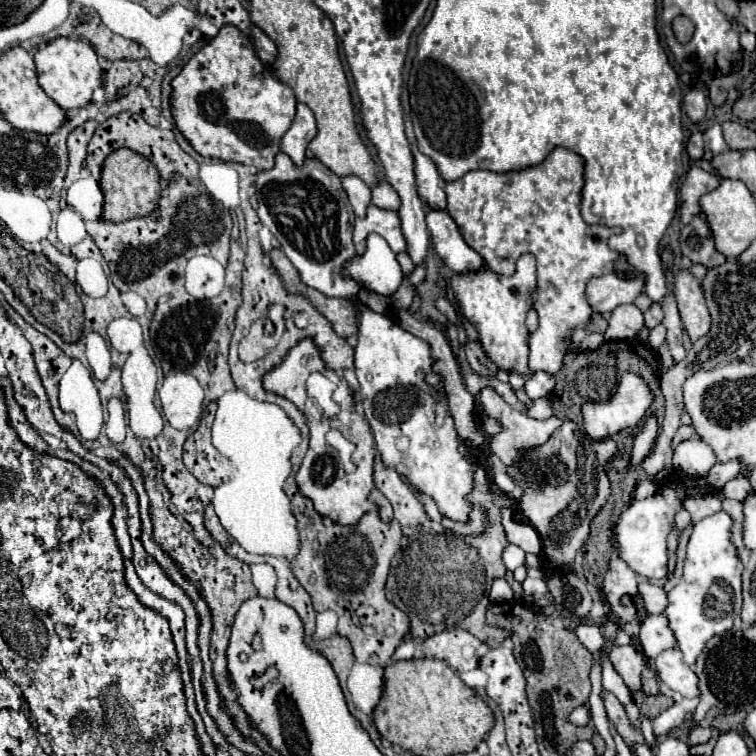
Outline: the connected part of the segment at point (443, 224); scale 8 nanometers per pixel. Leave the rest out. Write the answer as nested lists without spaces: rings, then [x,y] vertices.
[[[427,209],[425,219],[437,255],[453,273],[475,273],[481,269],[481,255],[463,241],[457,223],[447,211]]]

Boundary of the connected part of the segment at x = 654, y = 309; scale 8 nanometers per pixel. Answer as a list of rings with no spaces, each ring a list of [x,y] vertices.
[[[651,303],[651,307],[643,313],[643,317],[645,317],[645,321],[647,321],[647,327],[649,327],[649,329],[651,329],[651,327],[655,327],[655,325],[659,325],[659,323],[661,323],[661,319],[663,319],[661,305],[659,305],[659,303]]]

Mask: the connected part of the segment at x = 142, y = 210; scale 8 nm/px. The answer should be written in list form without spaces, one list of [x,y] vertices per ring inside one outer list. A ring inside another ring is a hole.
[[[117,149],[103,161],[99,187],[103,191],[103,215],[101,215],[101,219],[111,221],[111,223],[151,215],[157,207],[159,191],[161,191],[157,169],[151,165],[151,161],[147,161],[145,157],[139,157],[131,149]]]

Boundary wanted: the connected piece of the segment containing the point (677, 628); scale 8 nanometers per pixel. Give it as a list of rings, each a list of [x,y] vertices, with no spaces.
[[[719,511],[693,525],[693,533],[687,543],[687,557],[683,563],[681,581],[667,593],[669,605],[665,615],[669,629],[673,631],[677,645],[687,665],[695,665],[695,659],[703,651],[705,643],[713,635],[721,635],[733,627],[733,619],[741,611],[741,571],[743,565],[735,555],[731,543],[731,517]]]

